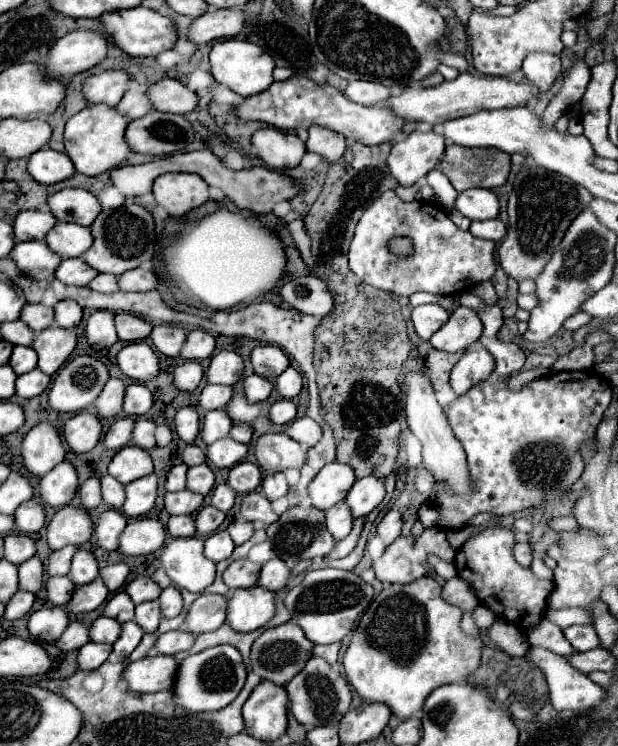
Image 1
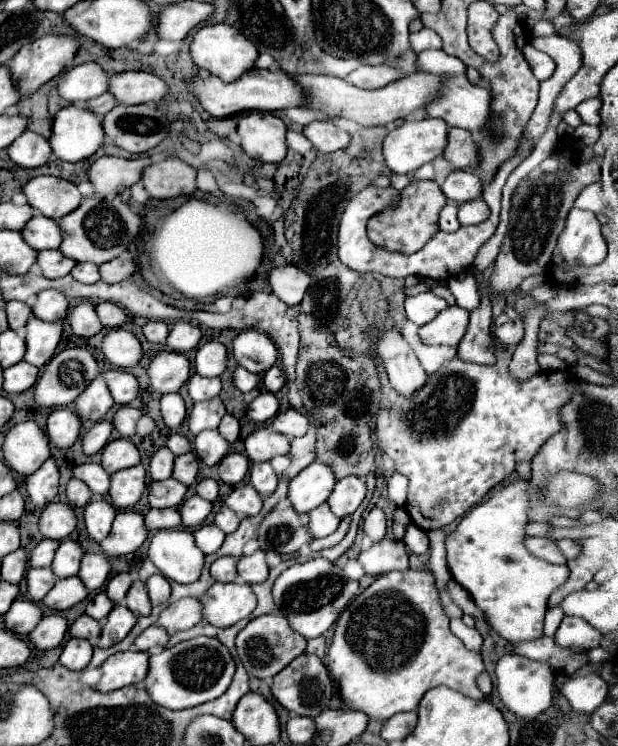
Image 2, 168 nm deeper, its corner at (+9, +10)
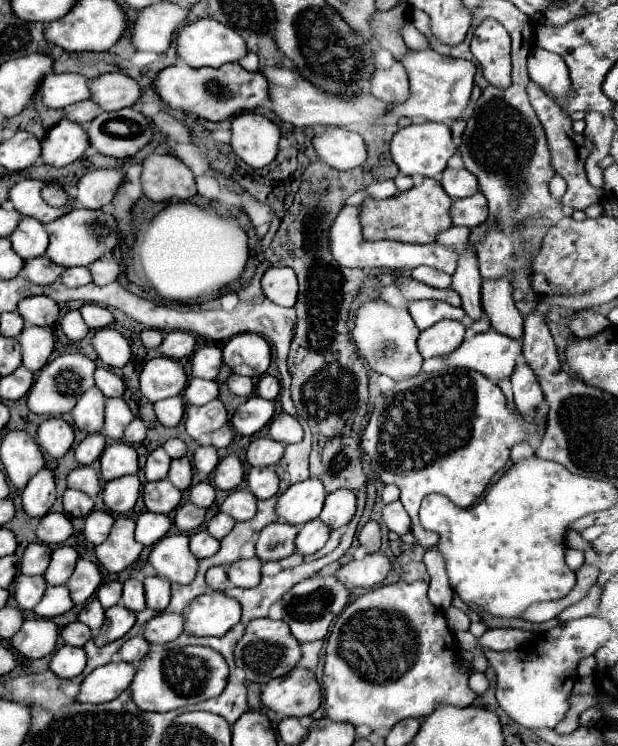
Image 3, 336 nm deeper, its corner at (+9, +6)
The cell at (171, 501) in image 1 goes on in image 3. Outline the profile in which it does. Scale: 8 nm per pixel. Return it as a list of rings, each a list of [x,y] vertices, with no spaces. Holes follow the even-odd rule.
[[[167,479],[147,483],[145,491],[143,491],[143,501],[149,511],[171,513],[181,503],[181,491],[173,483],[169,483]]]

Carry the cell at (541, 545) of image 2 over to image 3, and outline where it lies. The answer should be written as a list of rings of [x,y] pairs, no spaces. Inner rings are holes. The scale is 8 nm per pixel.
[[[567,549],[565,551],[565,563],[567,563],[569,569],[577,571],[579,565],[583,565],[583,553],[577,551],[577,549]]]

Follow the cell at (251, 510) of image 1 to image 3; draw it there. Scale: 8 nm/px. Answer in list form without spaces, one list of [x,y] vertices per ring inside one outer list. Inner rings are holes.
[[[235,489],[223,501],[221,511],[231,515],[235,521],[247,521],[257,513],[257,499],[249,489]]]

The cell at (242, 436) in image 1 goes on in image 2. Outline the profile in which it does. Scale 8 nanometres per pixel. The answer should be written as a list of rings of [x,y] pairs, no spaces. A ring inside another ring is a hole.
[[[225,415],[225,417],[221,419],[217,431],[219,431],[229,443],[233,443],[233,441],[239,439],[239,421],[237,421],[233,415]]]

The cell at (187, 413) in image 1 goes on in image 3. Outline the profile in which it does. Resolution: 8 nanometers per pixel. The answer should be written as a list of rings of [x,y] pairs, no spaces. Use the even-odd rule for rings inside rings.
[[[169,397],[169,399],[161,399],[159,403],[155,403],[155,413],[157,419],[165,425],[165,427],[175,427],[185,413],[183,407],[183,399],[181,397]]]

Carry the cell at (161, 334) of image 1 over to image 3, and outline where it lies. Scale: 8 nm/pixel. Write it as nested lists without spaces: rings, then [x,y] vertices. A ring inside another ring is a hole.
[[[147,329],[147,331],[141,333],[141,341],[143,341],[143,345],[149,347],[149,349],[159,347],[161,341],[163,341],[163,333],[157,331],[157,329]]]

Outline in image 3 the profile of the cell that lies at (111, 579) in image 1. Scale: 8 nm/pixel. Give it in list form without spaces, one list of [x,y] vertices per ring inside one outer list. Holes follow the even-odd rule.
[[[79,559],[71,579],[67,581],[67,587],[71,589],[71,599],[75,601],[75,605],[87,603],[95,595],[99,585],[101,585],[99,567],[89,559]]]

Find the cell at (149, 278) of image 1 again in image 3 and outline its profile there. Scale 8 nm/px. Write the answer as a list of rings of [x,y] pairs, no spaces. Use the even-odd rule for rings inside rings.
[[[105,255],[105,257],[101,257],[99,261],[95,261],[91,267],[89,267],[89,271],[93,273],[93,283],[95,285],[109,285],[109,283],[113,283],[113,281],[117,281],[119,279],[119,275],[121,275],[121,265],[115,261],[115,257],[111,257],[111,255]]]

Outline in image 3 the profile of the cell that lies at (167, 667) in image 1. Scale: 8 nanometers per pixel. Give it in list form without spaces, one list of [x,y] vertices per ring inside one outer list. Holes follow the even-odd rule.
[[[113,661],[103,667],[97,667],[89,673],[83,683],[77,699],[81,703],[107,703],[119,697],[125,689],[129,689],[137,667],[127,661]]]

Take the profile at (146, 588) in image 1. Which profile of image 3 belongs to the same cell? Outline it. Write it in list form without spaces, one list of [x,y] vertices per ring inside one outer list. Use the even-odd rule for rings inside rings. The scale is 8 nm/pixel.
[[[111,581],[111,583],[105,583],[99,587],[97,599],[101,601],[101,605],[107,603],[105,609],[109,609],[121,601],[121,593],[123,593],[123,585],[119,581]]]

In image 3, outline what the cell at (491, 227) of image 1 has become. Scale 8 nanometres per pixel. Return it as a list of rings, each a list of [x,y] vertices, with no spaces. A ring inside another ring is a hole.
[[[475,193],[473,197],[459,199],[451,207],[453,225],[463,225],[463,227],[471,229],[471,227],[483,223],[487,217],[489,217],[489,209],[487,209],[487,201],[485,201],[483,193]]]

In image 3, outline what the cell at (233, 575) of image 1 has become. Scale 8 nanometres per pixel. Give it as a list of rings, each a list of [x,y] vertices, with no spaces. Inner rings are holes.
[[[211,567],[207,571],[207,585],[215,591],[225,591],[229,585],[229,577],[227,571],[223,567]]]

